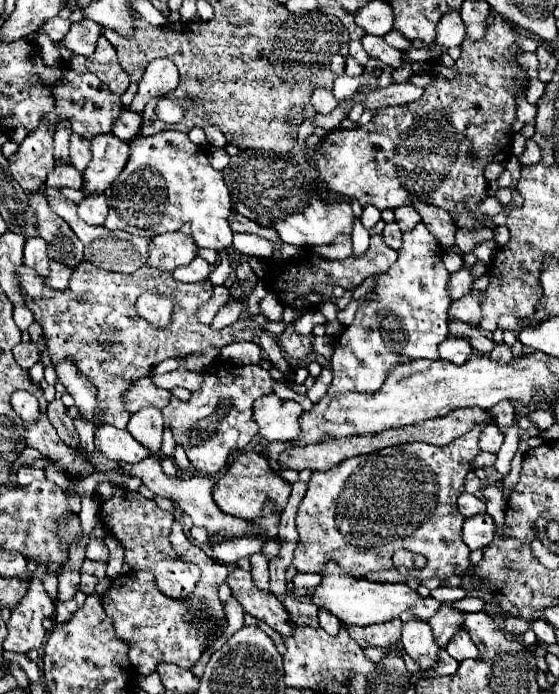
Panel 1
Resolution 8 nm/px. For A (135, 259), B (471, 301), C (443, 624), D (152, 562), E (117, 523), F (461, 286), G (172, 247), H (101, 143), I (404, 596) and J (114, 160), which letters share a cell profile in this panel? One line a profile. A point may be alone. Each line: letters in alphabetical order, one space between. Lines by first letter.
A
B
C
D E
F
G
H J
I

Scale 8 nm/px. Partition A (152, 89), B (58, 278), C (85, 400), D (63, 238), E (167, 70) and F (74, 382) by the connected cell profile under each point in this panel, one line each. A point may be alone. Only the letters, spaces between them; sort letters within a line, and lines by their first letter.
A E
B
C F
D

